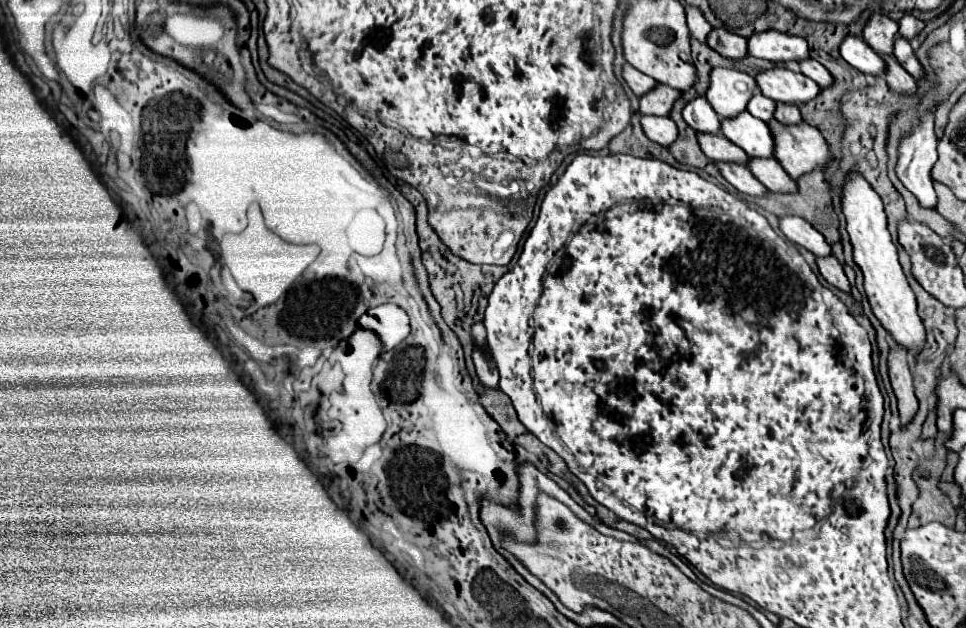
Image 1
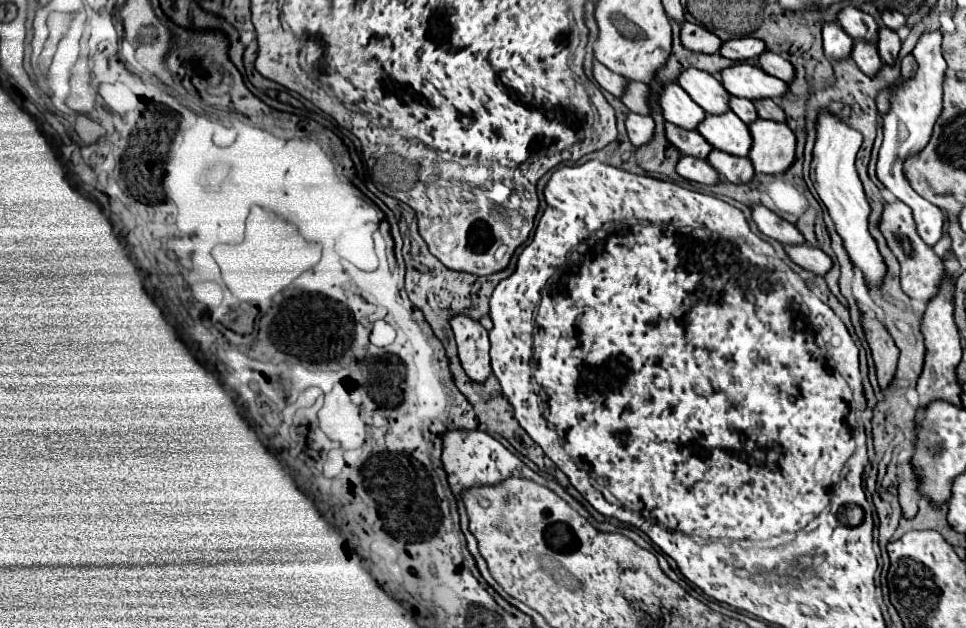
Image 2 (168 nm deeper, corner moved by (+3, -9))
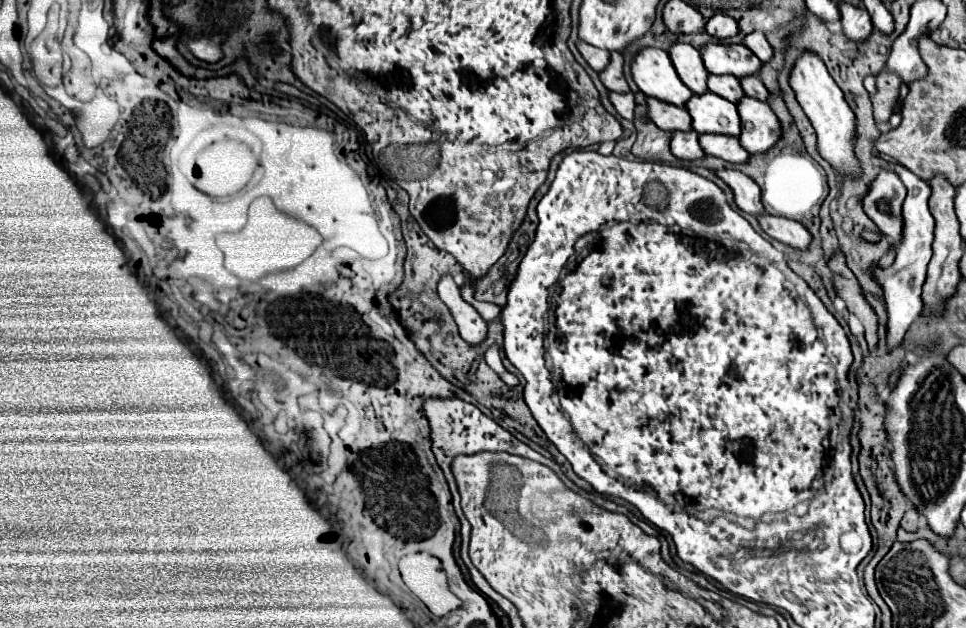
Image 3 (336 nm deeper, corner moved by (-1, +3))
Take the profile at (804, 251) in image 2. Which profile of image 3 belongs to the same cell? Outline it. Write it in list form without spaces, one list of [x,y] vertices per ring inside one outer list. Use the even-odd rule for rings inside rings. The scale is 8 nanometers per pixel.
[[[759,215],[757,219],[769,237],[773,237],[789,247],[795,247],[799,251],[809,249],[811,241],[813,241],[811,233],[797,221],[791,221],[785,217],[775,217],[775,215]]]

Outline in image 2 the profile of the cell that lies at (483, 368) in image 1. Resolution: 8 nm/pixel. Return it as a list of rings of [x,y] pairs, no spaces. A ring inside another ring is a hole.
[[[453,315],[449,319],[449,325],[455,333],[457,349],[459,349],[459,361],[465,369],[465,373],[473,381],[485,381],[491,373],[491,361],[489,361],[489,333],[483,329],[479,321],[473,321],[469,315]]]

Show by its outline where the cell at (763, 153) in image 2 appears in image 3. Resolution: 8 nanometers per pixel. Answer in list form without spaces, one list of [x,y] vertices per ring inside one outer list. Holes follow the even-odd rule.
[[[745,97],[745,101],[737,103],[737,109],[741,113],[739,141],[751,155],[765,153],[781,141],[781,123],[777,121],[777,115],[767,103],[757,101],[753,97]]]

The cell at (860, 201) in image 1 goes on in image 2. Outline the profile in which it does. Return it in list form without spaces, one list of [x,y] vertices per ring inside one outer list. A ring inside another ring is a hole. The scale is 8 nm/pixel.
[[[819,113],[817,117],[817,141],[813,149],[813,161],[811,161],[811,181],[829,209],[829,215],[837,227],[837,233],[843,237],[843,245],[851,257],[851,261],[861,269],[865,281],[869,285],[877,285],[885,275],[885,263],[877,249],[875,239],[867,231],[867,217],[869,217],[869,203],[863,191],[863,185],[859,181],[857,169],[855,169],[855,157],[861,149],[863,137],[857,129],[843,123],[833,113]]]

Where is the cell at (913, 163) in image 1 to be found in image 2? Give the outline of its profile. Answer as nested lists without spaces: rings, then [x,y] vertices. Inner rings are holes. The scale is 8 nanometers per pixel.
[[[927,31],[923,33],[911,55],[917,61],[917,71],[913,73],[913,77],[901,77],[897,83],[891,85],[891,95],[889,95],[889,113],[883,117],[883,145],[879,149],[879,161],[877,161],[877,179],[903,203],[907,203],[913,211],[913,219],[917,225],[917,233],[919,237],[933,247],[941,237],[943,237],[943,225],[945,225],[945,217],[941,213],[941,209],[929,201],[925,201],[921,195],[917,195],[917,191],[909,185],[909,181],[903,175],[903,163],[909,155],[919,153],[925,143],[931,137],[933,125],[937,121],[937,117],[941,115],[941,95],[943,95],[943,73],[947,69],[945,59],[941,55],[941,33],[939,31]]]

